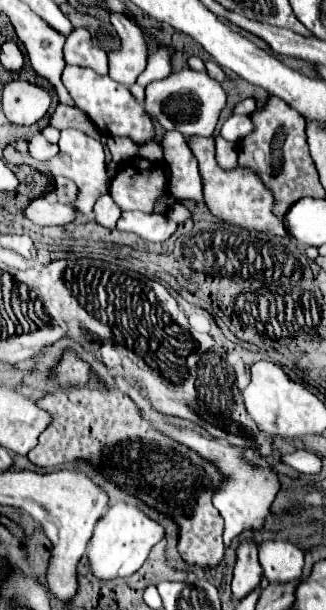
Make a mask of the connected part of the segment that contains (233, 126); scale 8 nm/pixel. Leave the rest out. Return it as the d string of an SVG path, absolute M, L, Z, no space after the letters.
M233 114L221 128L221 136L231 142L245 138L247 132L253 132L253 122L251 116L243 116L243 114Z

